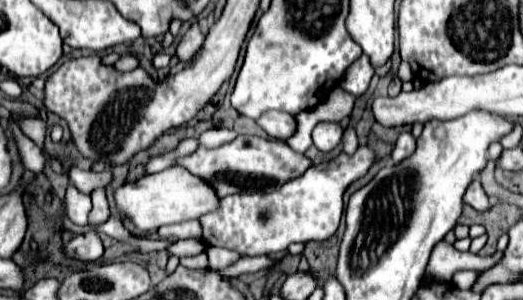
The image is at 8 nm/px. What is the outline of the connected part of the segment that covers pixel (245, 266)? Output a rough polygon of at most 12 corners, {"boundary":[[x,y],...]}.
{"boundary":[[268,256],[240,258],[232,266],[218,270],[222,278],[272,268]]}

